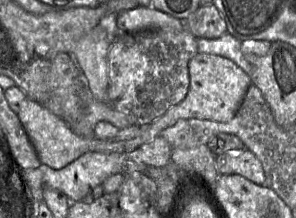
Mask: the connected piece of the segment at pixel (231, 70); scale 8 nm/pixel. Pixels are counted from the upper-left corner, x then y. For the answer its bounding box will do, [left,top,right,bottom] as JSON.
[144,52,252,138]

